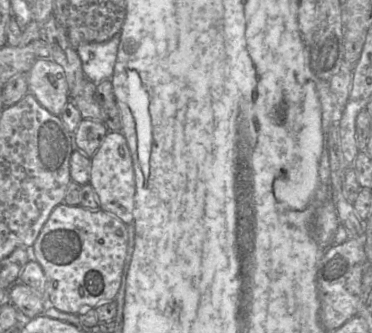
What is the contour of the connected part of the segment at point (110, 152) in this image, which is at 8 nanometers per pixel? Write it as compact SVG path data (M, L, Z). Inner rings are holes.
M121 131L107 132L103 142L89 157L88 184L94 190L98 200L98 208L115 215L125 224L133 221L135 202L135 176L132 155Z

